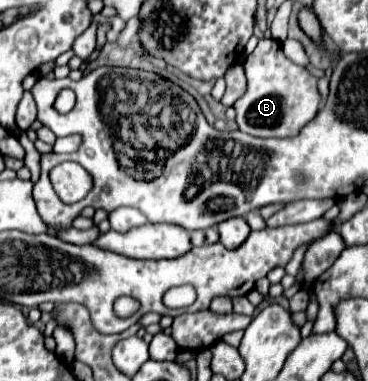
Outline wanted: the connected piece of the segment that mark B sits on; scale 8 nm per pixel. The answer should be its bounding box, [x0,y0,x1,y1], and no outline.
[233,38,319,138]

